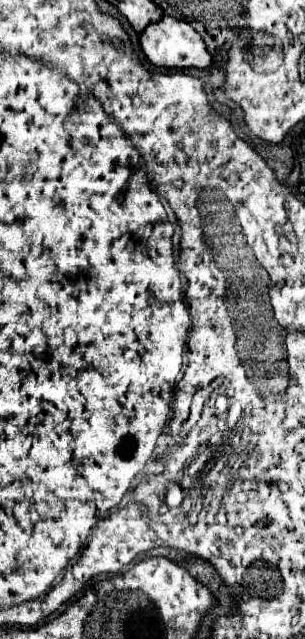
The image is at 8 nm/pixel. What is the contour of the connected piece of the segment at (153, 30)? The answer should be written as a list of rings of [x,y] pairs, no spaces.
[[[164,16],[158,22],[148,24],[140,32],[140,48],[152,66],[162,66],[162,68],[198,68],[198,70],[204,70],[212,62],[200,34],[188,22],[176,20],[172,16]]]

